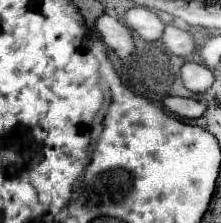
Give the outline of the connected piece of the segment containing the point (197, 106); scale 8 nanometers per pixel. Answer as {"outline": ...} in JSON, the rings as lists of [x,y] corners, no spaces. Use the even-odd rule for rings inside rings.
{"outline":[[[167,96],[163,100],[165,108],[181,118],[199,118],[205,112],[205,102],[195,98],[181,98],[181,96]]]}

